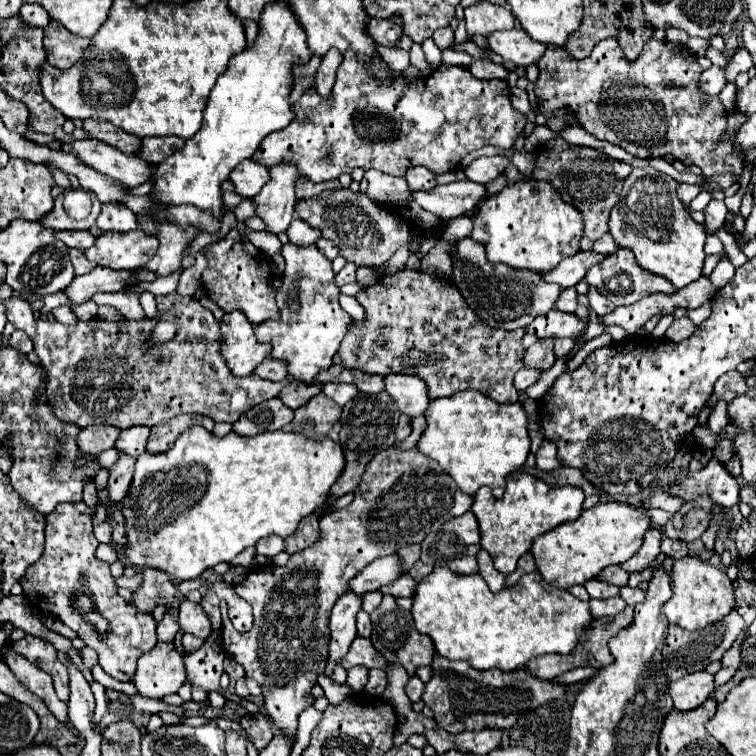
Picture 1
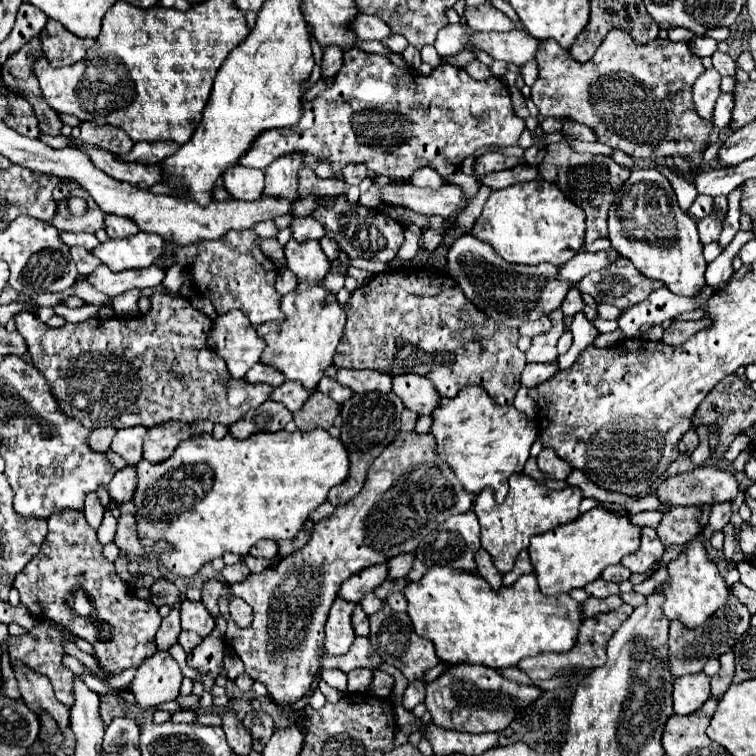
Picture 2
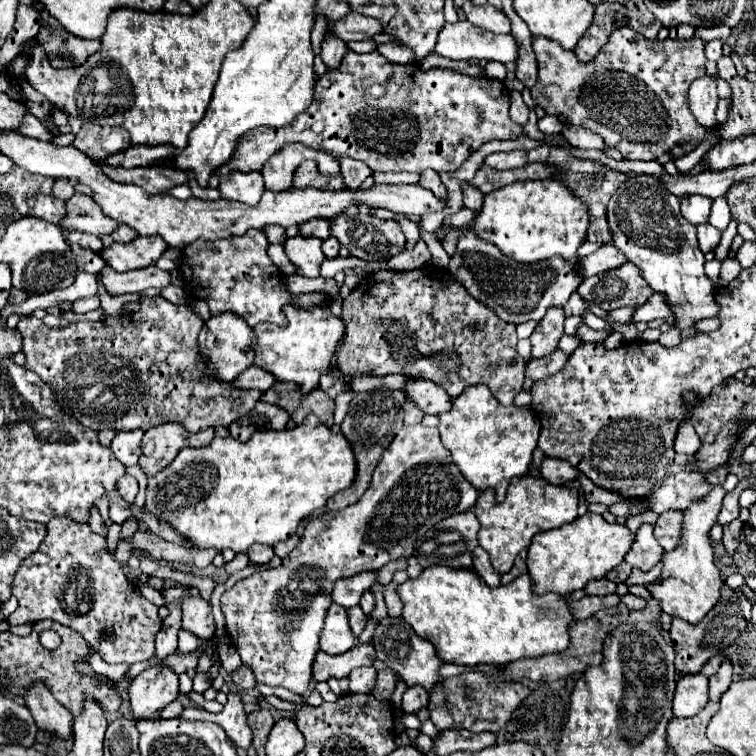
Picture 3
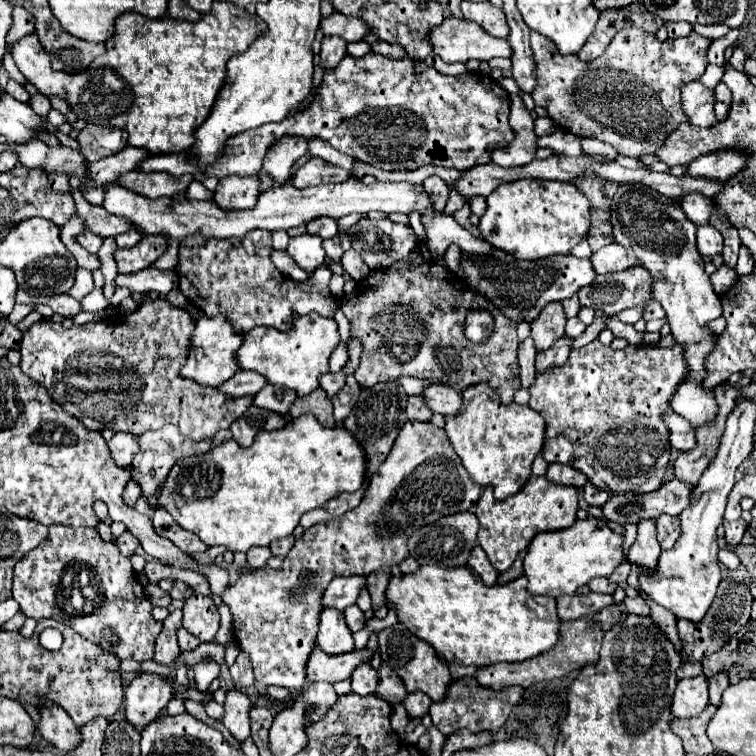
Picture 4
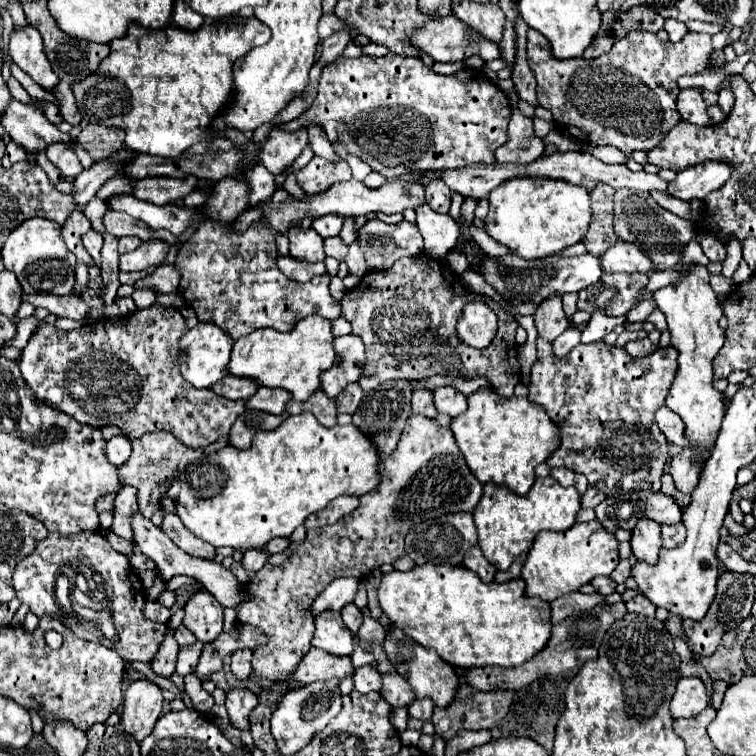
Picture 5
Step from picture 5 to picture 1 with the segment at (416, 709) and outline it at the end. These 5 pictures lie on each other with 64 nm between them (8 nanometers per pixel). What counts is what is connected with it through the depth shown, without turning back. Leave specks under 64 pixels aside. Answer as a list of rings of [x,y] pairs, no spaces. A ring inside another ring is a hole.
[[[412,676],[406,684],[406,696],[412,704],[416,704],[420,698],[422,698],[422,692],[424,692],[424,682],[418,678],[418,676]]]

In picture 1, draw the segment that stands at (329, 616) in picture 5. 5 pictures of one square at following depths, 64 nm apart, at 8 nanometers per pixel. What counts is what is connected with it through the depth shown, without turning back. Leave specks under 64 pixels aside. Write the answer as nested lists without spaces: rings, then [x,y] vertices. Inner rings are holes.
[[[346,592],[342,598],[336,600],[332,614],[330,614],[330,622],[328,622],[330,660],[340,660],[342,656],[346,656],[352,640],[356,638],[354,616],[358,614],[360,608],[362,608],[362,598],[354,596],[352,592]]]

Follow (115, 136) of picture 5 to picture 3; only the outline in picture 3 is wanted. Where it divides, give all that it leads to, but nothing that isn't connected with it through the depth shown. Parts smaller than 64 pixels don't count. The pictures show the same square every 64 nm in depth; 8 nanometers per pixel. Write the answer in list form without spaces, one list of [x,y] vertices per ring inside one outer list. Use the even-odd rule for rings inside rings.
[[[86,120],[76,134],[74,146],[84,152],[90,160],[98,162],[110,154],[124,152],[130,146],[130,136],[124,128],[100,126],[96,122]]]

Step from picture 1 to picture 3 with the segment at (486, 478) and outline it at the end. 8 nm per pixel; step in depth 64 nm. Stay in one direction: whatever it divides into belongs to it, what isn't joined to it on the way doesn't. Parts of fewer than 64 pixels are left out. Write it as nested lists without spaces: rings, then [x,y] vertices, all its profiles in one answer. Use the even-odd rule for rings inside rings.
[[[476,384],[466,388],[456,400],[454,408],[446,414],[440,414],[440,436],[446,448],[452,452],[454,462],[478,490],[494,488],[496,500],[506,496],[508,484],[512,478],[526,476],[532,464],[532,452],[538,446],[540,420],[528,408],[532,403],[530,392],[521,391],[514,398],[510,408],[502,406],[490,392],[488,386]]]

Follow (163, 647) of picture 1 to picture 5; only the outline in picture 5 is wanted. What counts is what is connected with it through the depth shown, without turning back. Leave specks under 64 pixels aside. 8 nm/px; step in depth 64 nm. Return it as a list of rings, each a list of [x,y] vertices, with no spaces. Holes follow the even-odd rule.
[[[136,680],[124,692],[120,724],[126,734],[142,742],[152,734],[158,716],[162,714],[162,688],[150,680]]]

